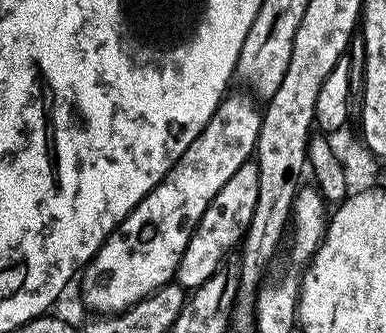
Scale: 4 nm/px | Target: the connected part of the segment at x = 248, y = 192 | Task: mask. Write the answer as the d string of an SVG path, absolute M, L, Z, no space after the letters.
M248 163L220 187L216 199L204 211L198 224L198 230L192 235L188 247L178 264L177 284L187 291L199 289L208 278L227 260L230 248L242 241L246 229L252 223L252 215L256 208L257 191L260 186L258 166Z

